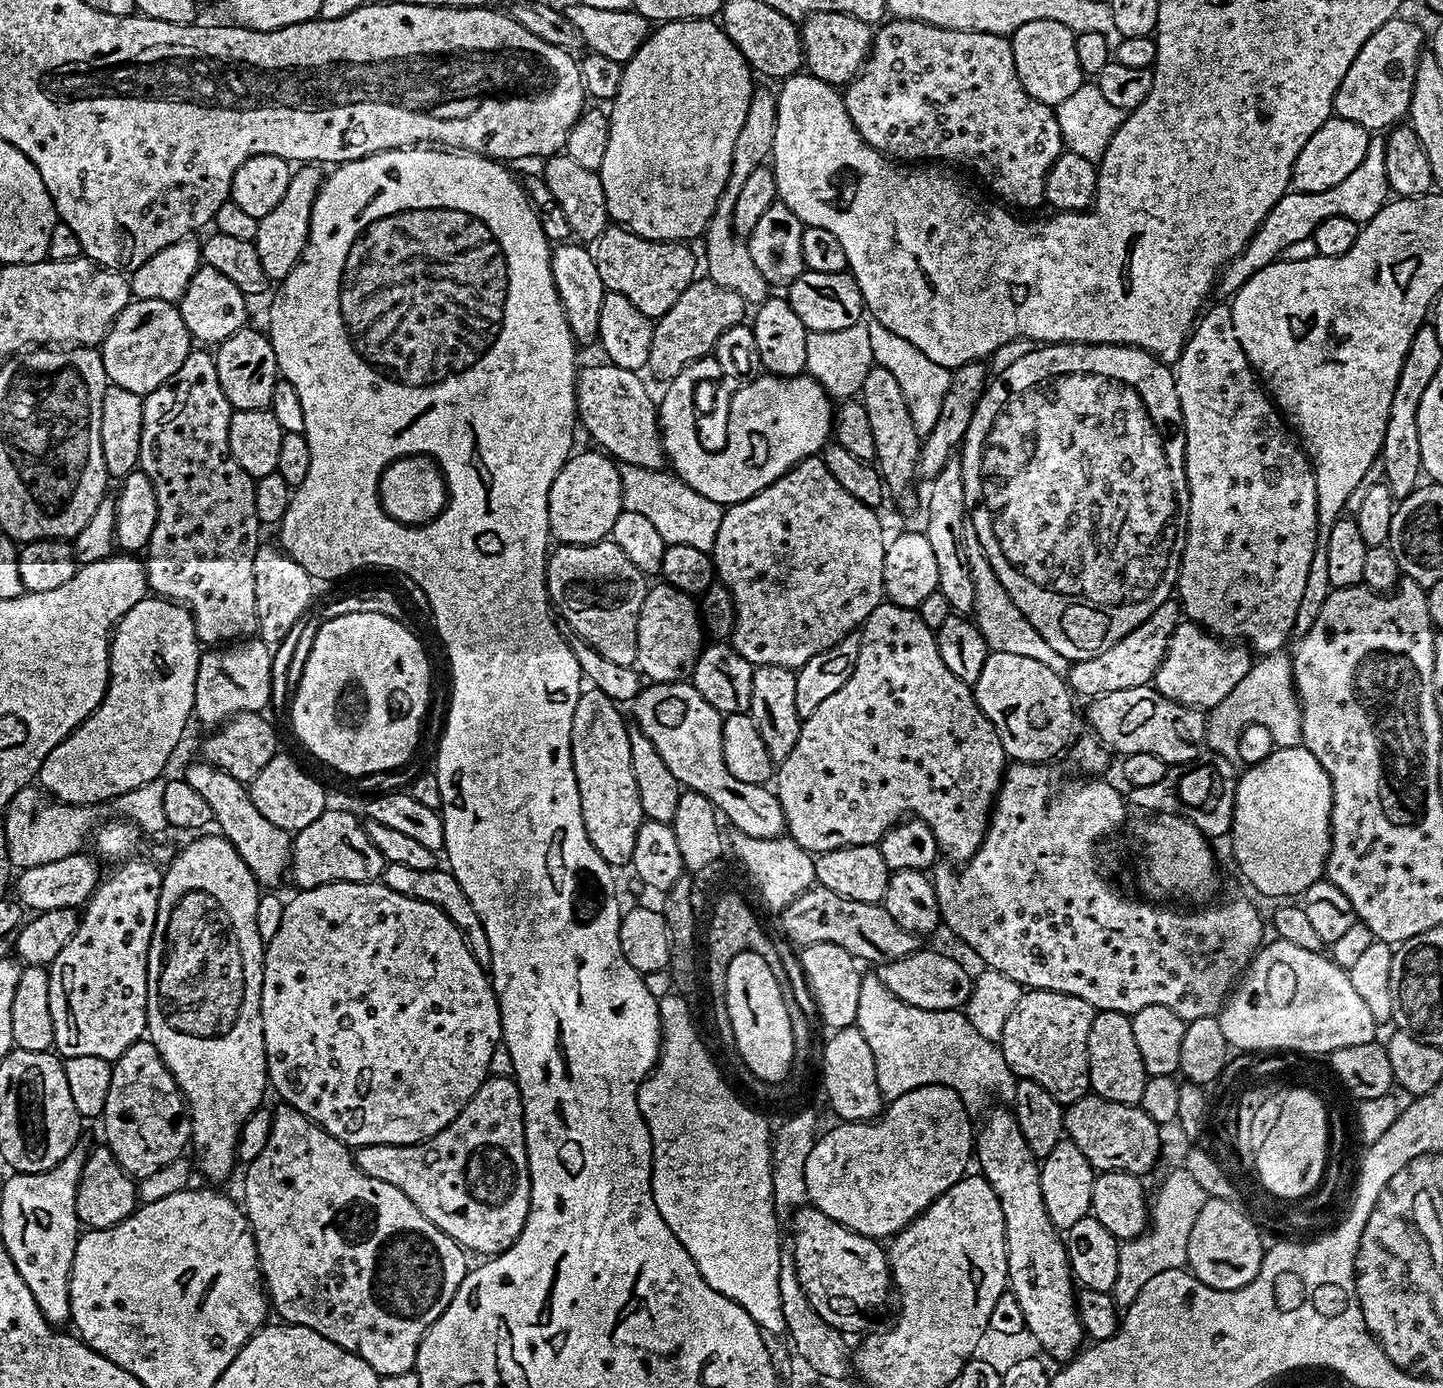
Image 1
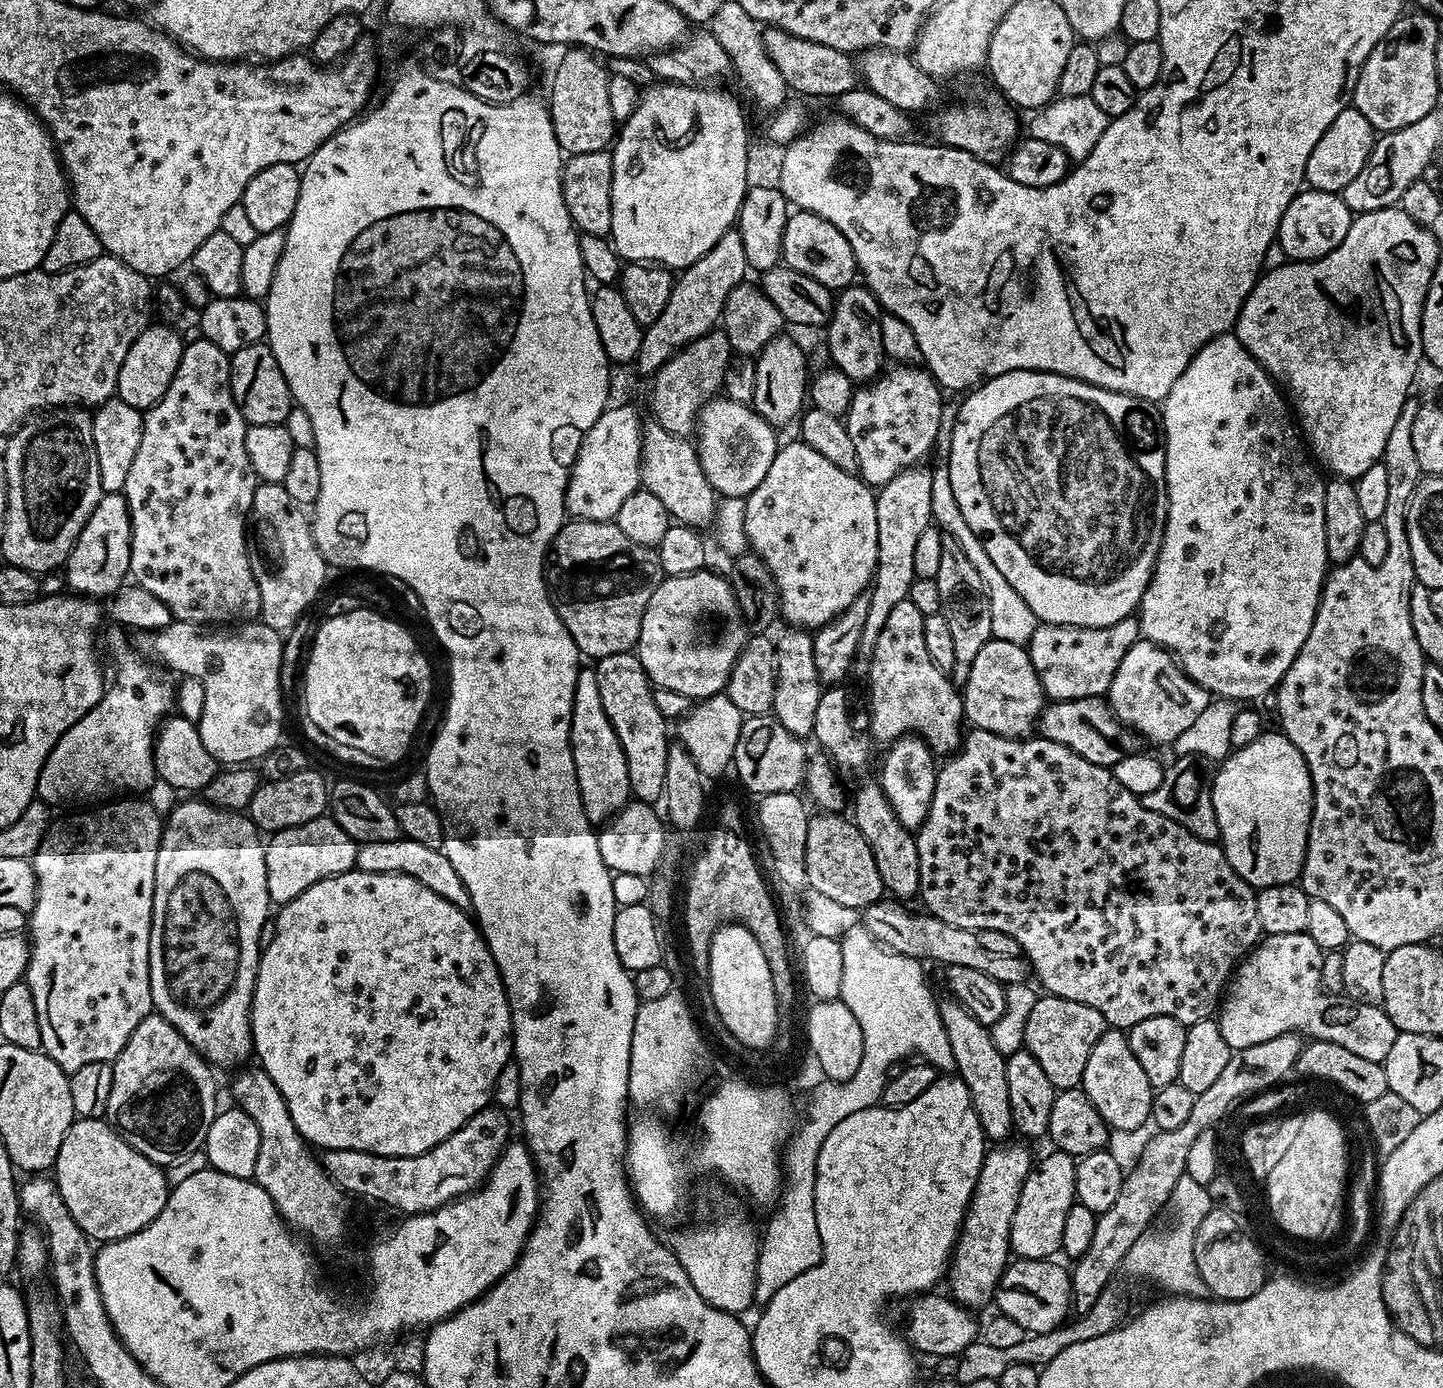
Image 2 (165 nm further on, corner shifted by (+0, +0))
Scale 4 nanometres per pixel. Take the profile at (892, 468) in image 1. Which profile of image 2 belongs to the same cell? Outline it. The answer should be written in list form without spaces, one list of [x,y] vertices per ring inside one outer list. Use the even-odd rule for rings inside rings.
[[[849,286],[835,297],[832,317],[826,325],[826,346],[834,368],[852,380],[853,385],[863,386],[876,379],[886,368],[882,346],[882,309],[876,295],[867,286]]]

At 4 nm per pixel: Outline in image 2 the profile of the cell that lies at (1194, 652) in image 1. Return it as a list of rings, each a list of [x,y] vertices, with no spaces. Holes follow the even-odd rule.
[[[1141,638],[1119,662],[1106,699],[1117,718],[1143,739],[1171,745],[1211,704],[1212,695],[1181,671],[1171,652]]]

